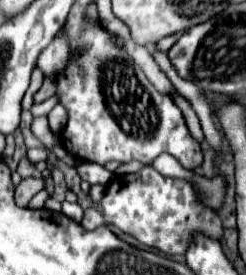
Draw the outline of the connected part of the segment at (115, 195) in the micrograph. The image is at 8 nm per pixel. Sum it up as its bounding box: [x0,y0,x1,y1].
[81,165,223,255]

